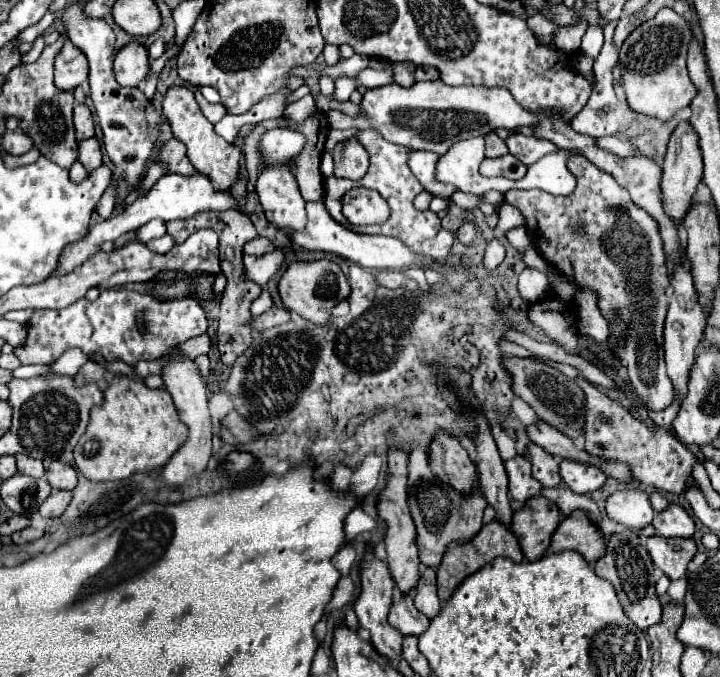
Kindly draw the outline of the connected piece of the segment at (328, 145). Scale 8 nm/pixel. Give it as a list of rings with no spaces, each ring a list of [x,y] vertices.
[[[329,130],[327,132],[327,140],[325,140],[325,152],[331,152],[335,148],[335,144],[339,142],[345,142],[347,138],[351,138],[353,134],[357,134],[355,130]]]

